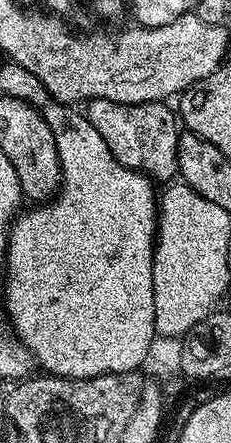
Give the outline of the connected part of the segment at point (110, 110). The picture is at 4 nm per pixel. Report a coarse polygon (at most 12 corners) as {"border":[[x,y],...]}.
{"border":[[93,97],[112,155],[155,182],[178,172],[180,121],[160,101]]}

